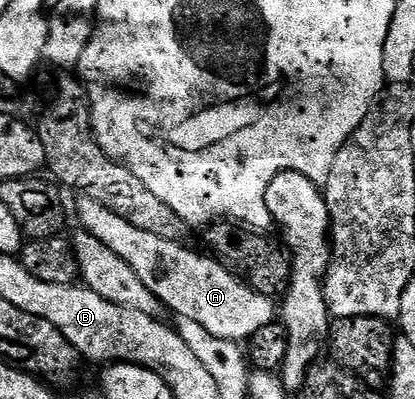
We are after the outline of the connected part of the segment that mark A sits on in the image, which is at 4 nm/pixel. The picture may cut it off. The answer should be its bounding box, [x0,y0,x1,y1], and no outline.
[78,199,276,342]

